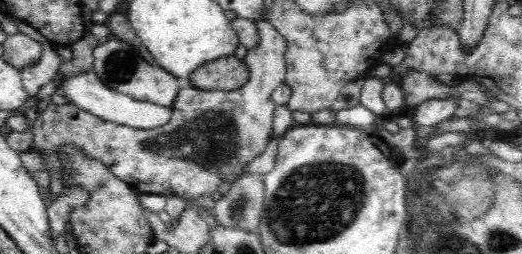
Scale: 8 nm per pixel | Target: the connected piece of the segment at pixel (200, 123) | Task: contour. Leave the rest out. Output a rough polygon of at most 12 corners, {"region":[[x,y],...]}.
{"region":[[255,20],[250,78],[183,86],[167,124],[49,103],[31,150],[71,143],[140,193],[195,199],[255,175],[287,39]]}

